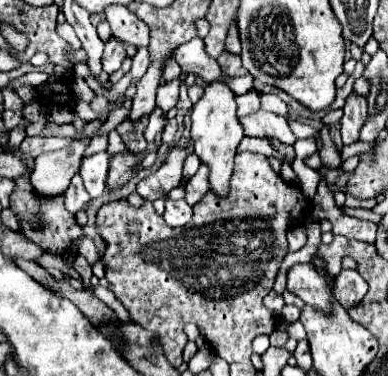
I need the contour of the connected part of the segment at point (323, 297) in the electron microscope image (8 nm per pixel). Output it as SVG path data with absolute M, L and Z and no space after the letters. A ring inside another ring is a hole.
M297 263L287 275L287 291L303 299L305 305L319 309L321 313L331 313L331 291L329 285L319 277L317 269L311 263Z

